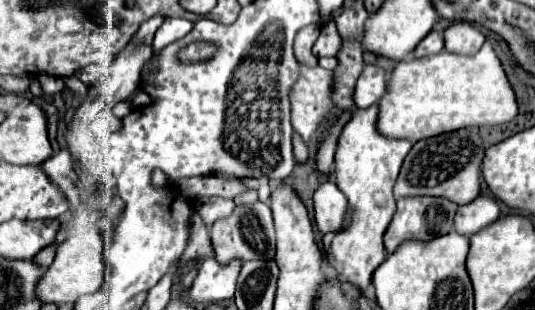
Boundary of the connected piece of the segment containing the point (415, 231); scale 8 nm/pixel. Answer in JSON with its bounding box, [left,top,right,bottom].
[383,196,457,254]

